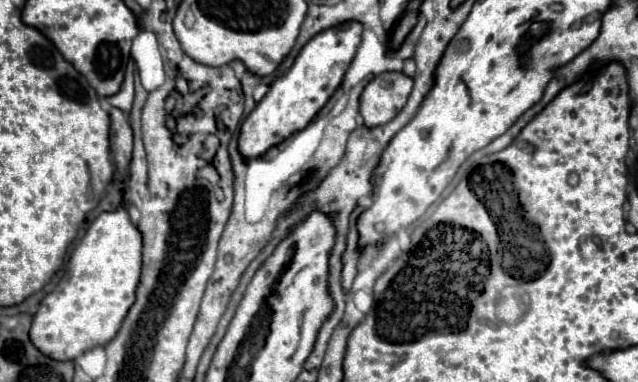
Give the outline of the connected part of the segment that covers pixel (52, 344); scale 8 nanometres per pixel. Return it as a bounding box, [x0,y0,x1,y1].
[31,204,143,360]

